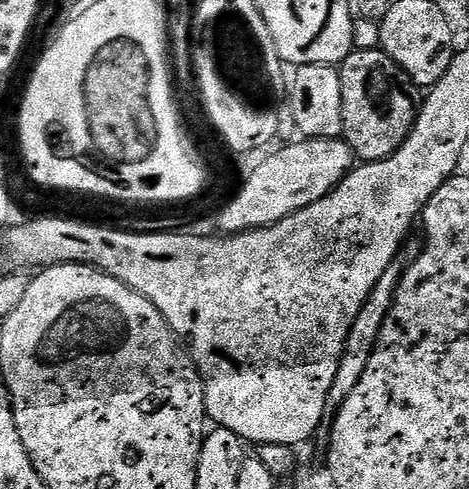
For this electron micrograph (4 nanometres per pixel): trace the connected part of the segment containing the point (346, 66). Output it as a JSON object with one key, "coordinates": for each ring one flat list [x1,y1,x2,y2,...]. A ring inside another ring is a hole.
{"coordinates":[[380,48,354,50,339,65,342,78,342,122,343,139,352,147,357,161,381,160,392,156,410,134,416,124,418,100,412,97,412,79,404,73,402,66,394,62]]}

